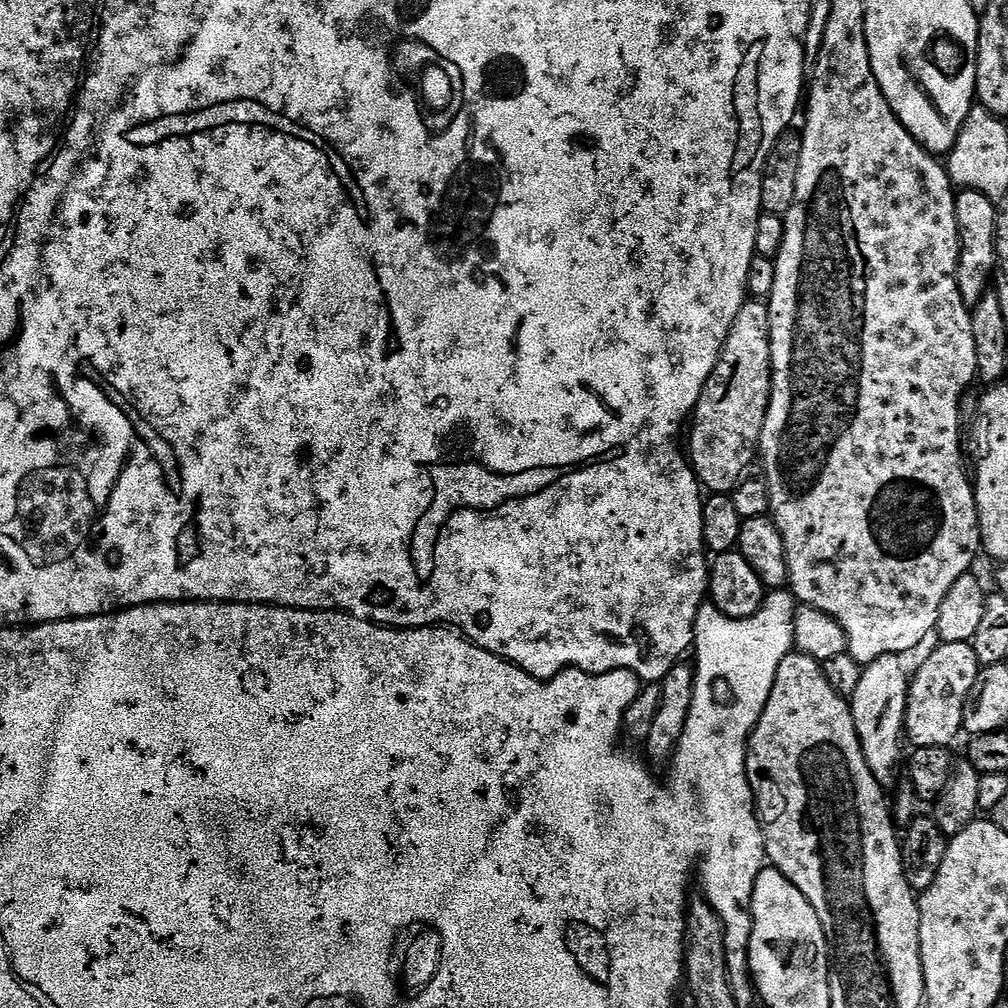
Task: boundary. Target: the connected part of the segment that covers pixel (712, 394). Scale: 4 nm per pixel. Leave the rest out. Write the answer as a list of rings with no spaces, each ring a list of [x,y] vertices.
[[[749,299],[738,310],[736,321],[728,332],[728,340],[720,351],[720,363],[710,374],[696,407],[690,417],[692,433],[688,436],[688,452],[692,470],[697,480],[709,493],[728,494],[736,484],[744,468],[749,467],[748,451],[757,443],[769,408],[772,387],[771,342],[768,334],[768,305]]]

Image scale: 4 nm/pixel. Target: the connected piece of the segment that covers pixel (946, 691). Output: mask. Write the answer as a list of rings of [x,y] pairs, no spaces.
[[[937,643],[937,648],[924,660],[924,665],[910,676],[908,704],[904,710],[904,736],[913,749],[948,748],[964,726],[964,703],[978,678],[982,665],[971,643]]]

